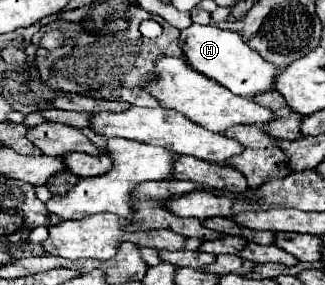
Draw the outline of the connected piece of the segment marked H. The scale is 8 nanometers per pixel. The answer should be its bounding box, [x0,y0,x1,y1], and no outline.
[180,25,280,97]

